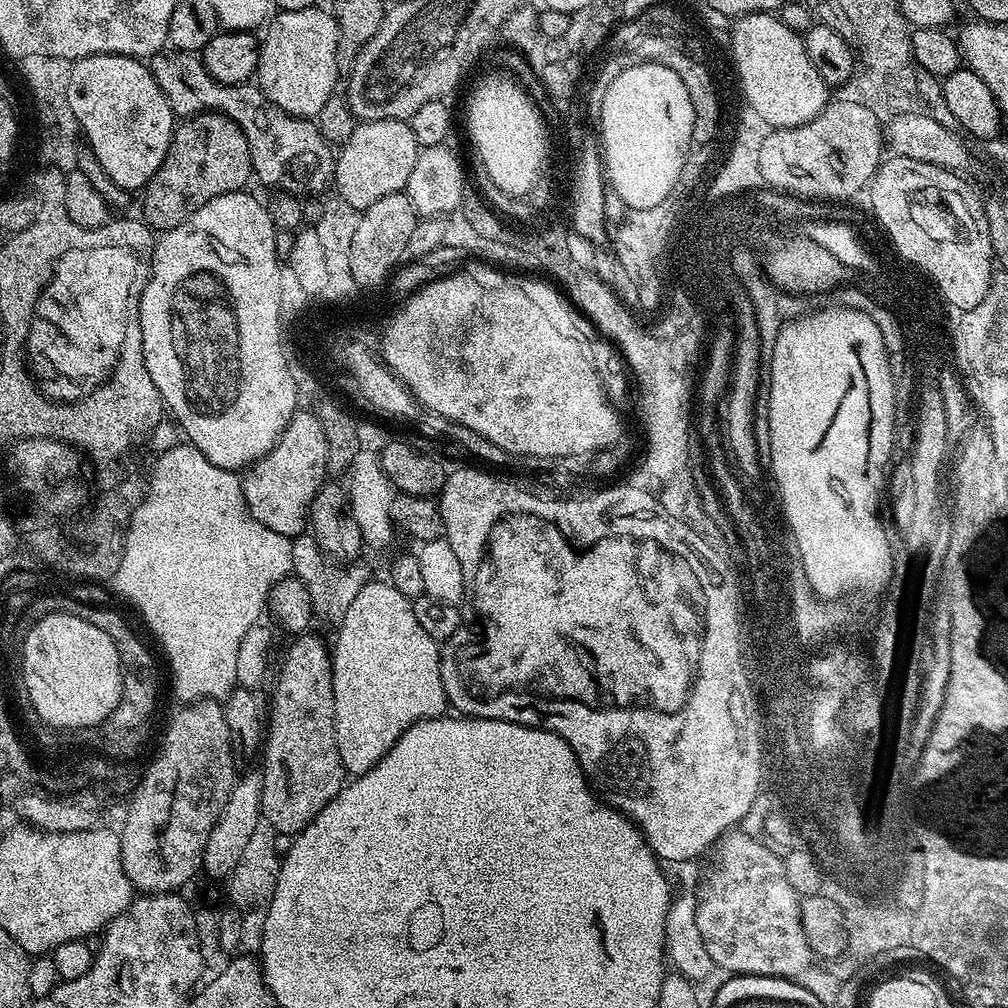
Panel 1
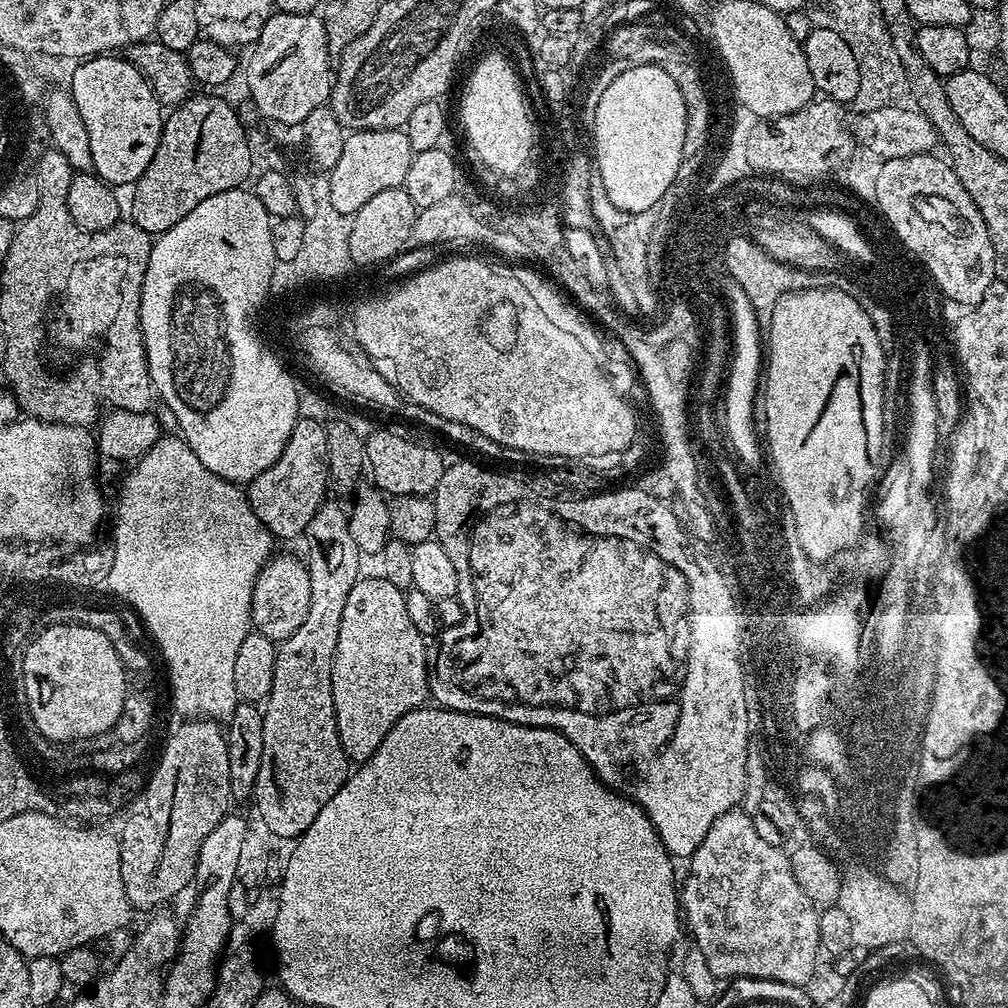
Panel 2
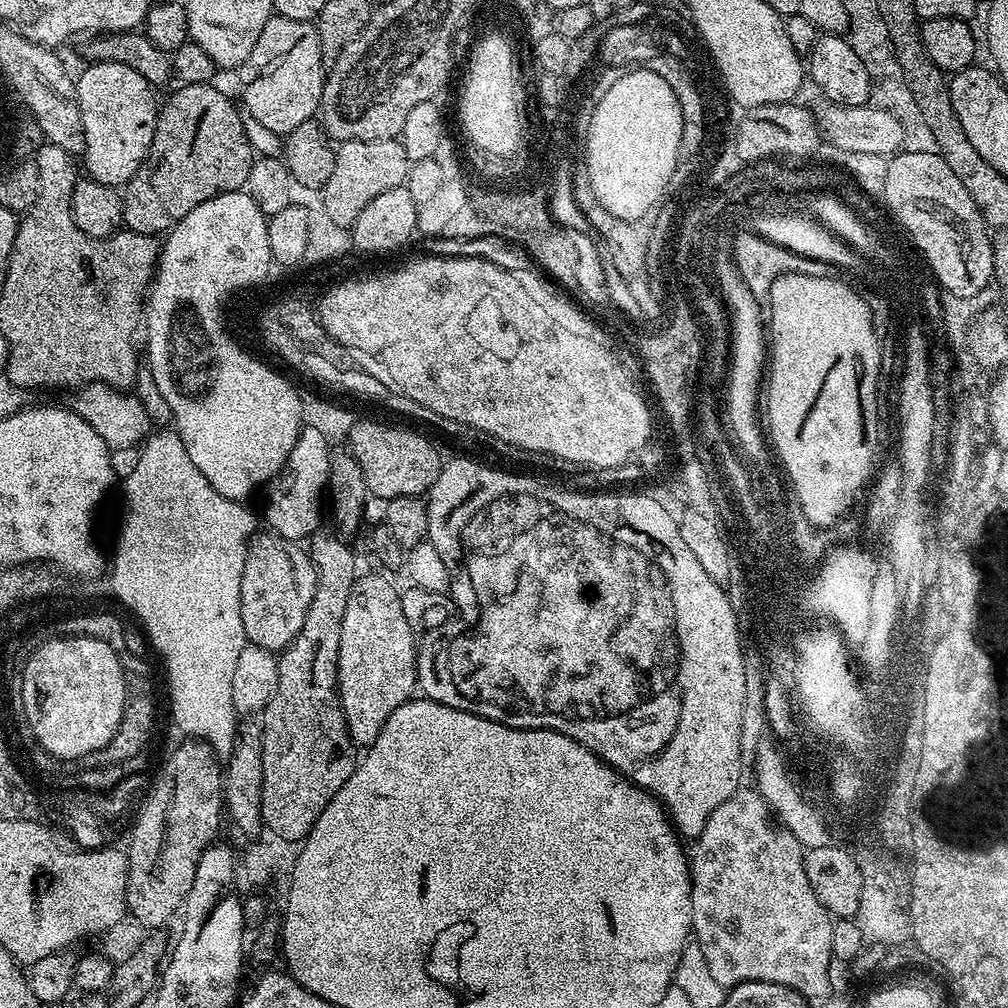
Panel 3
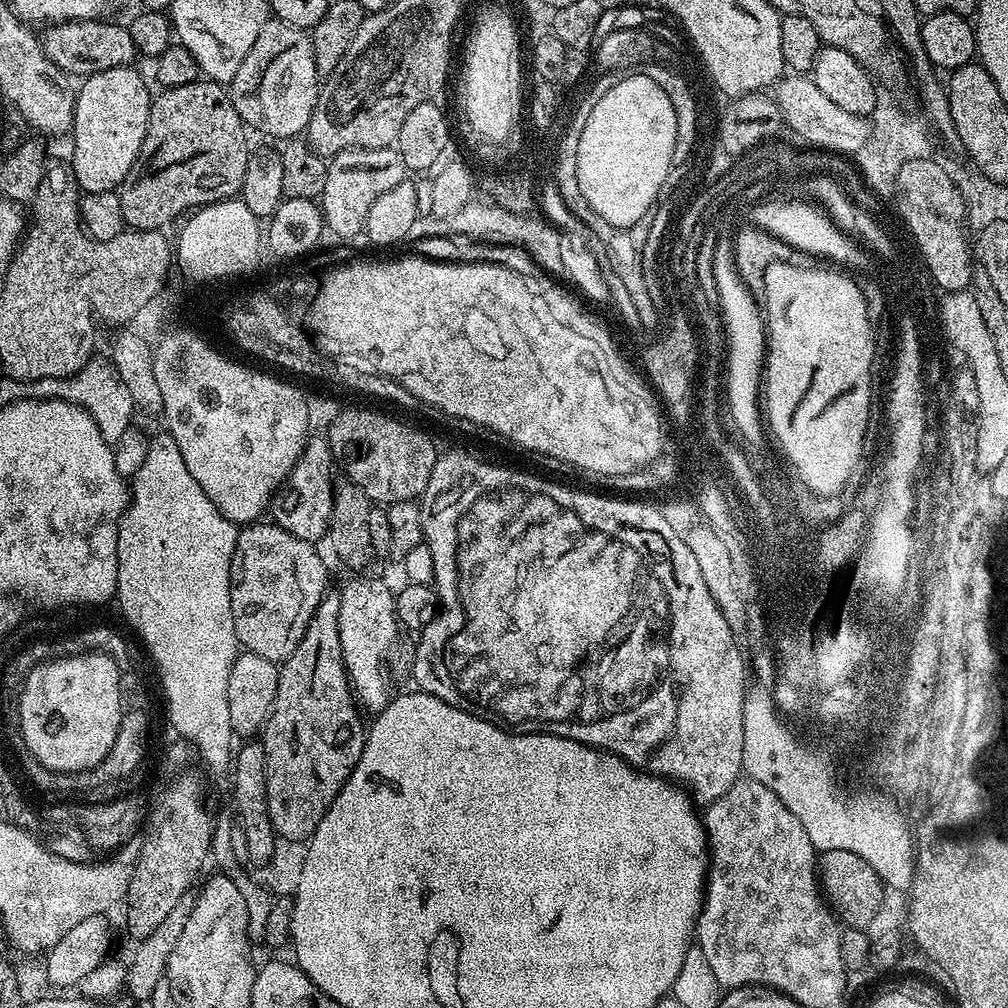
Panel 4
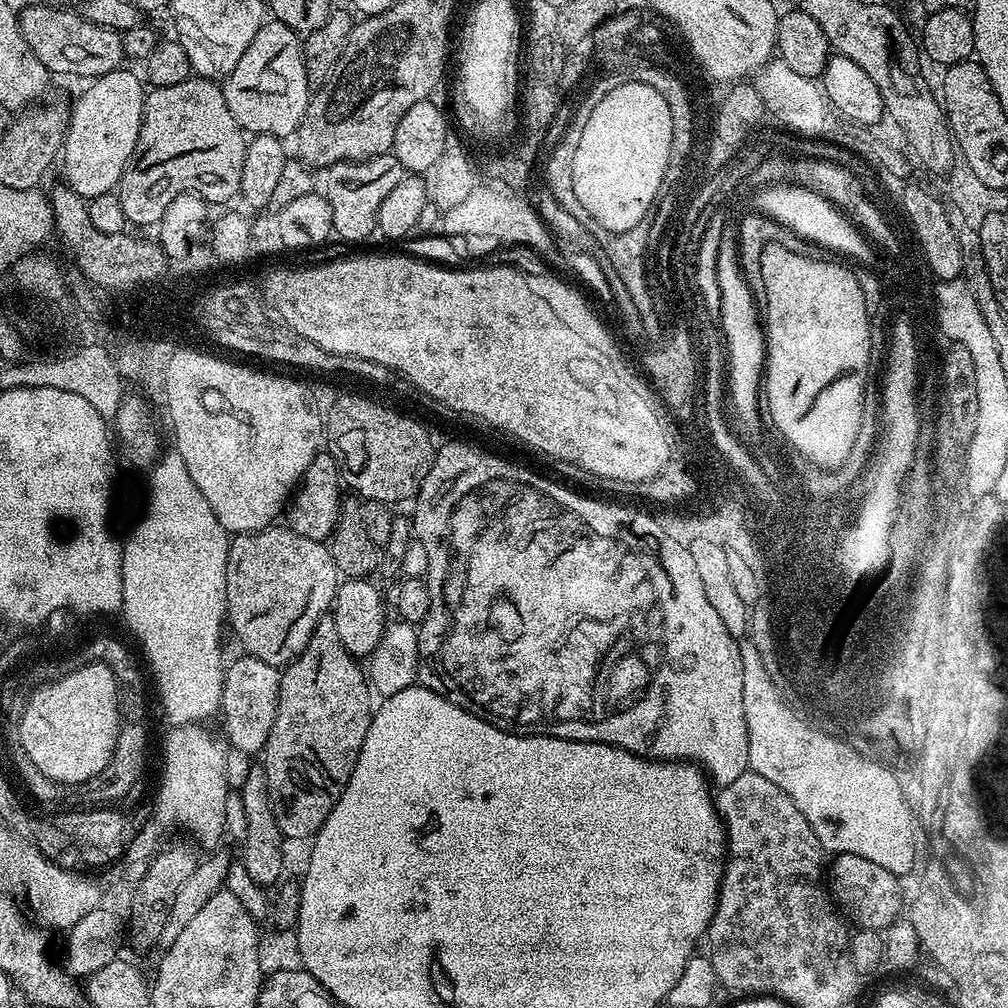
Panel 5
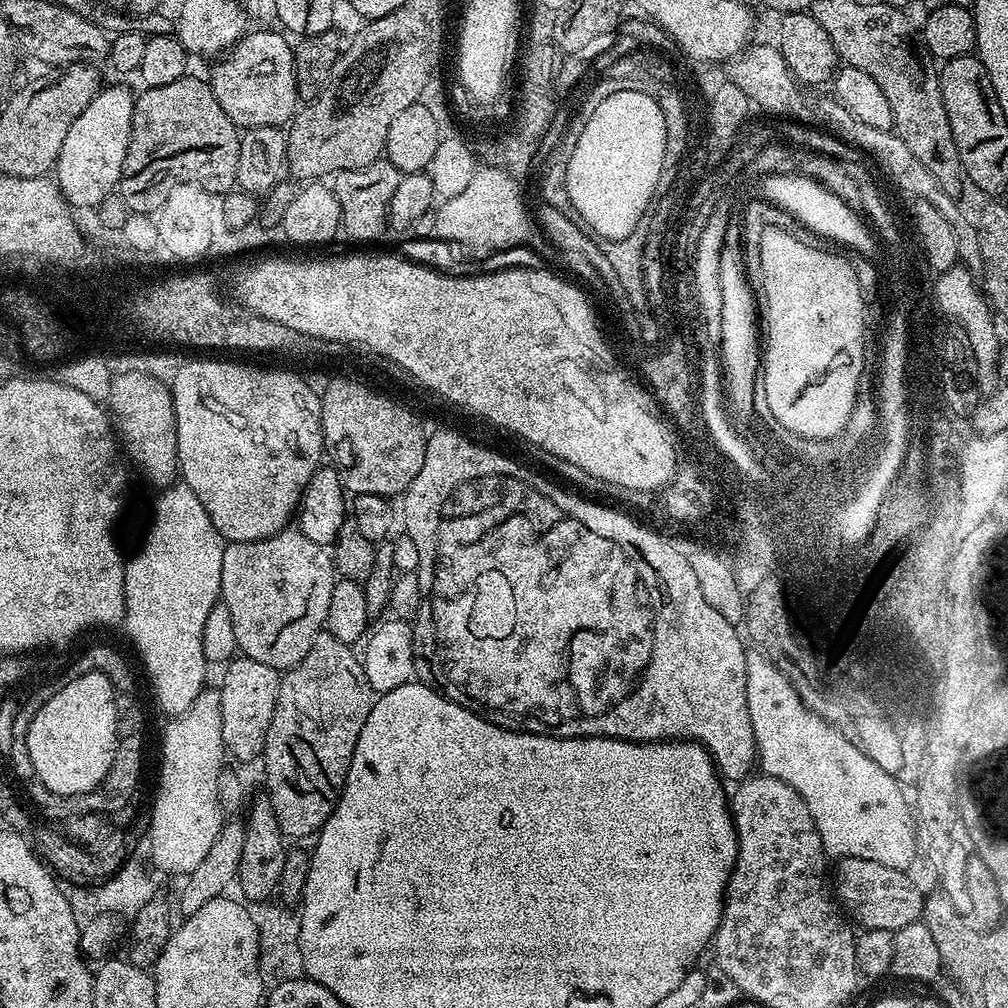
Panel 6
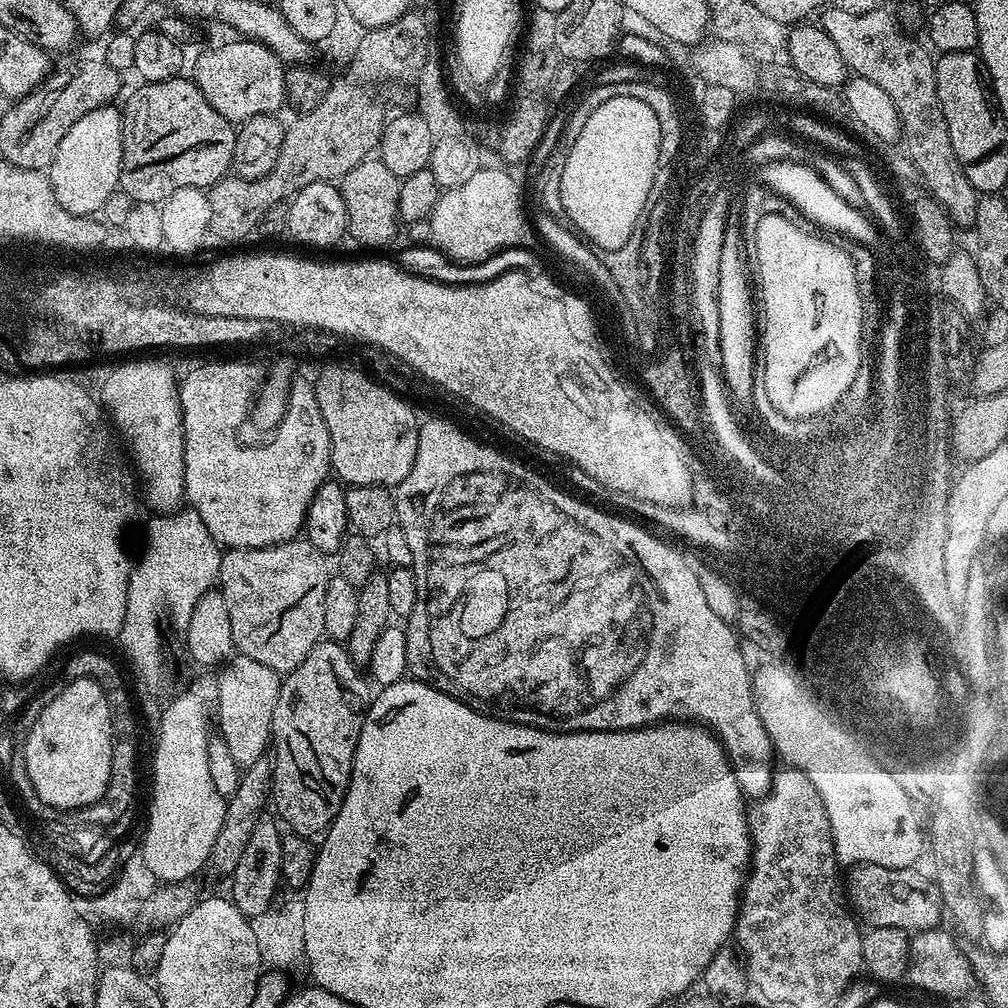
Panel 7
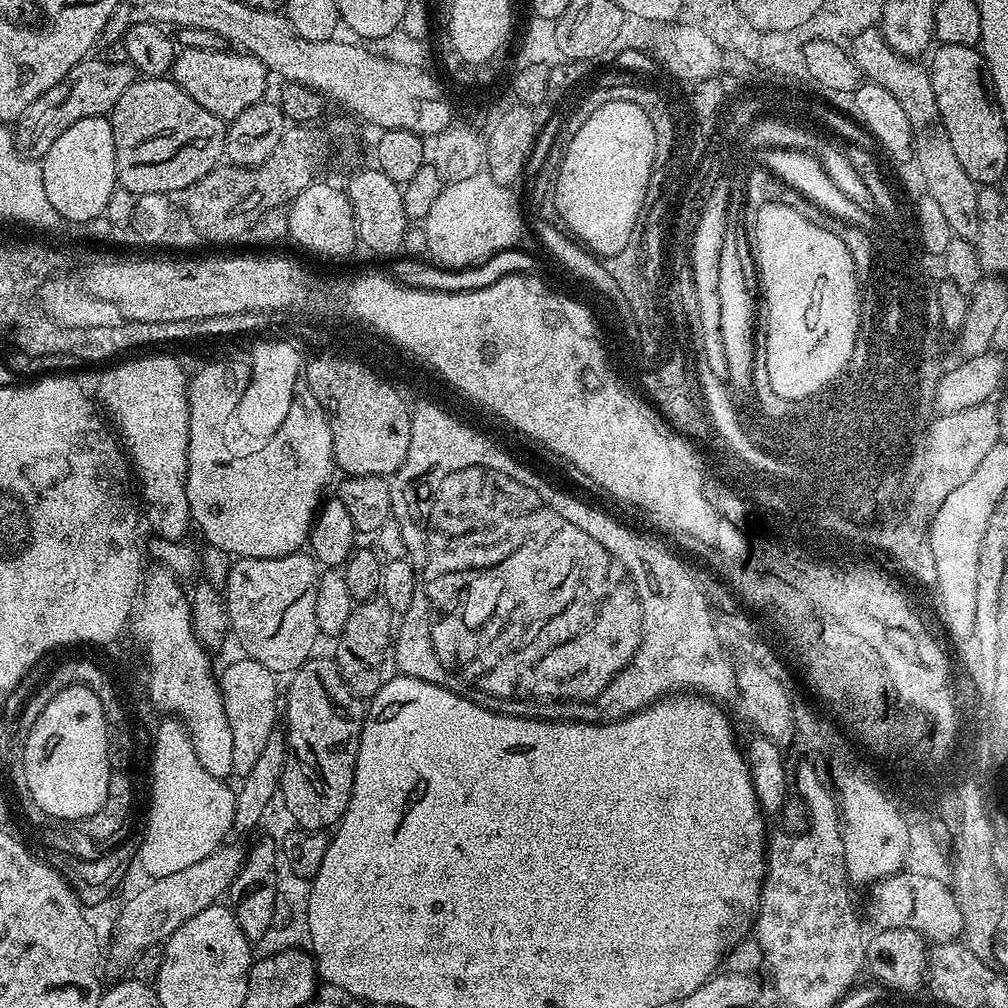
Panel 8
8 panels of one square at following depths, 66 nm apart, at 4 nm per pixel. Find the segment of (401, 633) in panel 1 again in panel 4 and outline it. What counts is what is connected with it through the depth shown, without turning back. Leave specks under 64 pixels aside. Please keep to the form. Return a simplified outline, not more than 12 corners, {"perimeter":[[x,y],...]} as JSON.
{"perimeter":[[360,574],[339,589],[338,638],[361,709],[388,705],[396,597]]}

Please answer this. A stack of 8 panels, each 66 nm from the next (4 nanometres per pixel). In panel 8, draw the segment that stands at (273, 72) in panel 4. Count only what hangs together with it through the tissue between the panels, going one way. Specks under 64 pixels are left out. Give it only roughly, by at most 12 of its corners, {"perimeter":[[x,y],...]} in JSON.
{"perimeter":[[184,48],[170,76],[231,122],[261,103],[270,79],[240,50]]}

